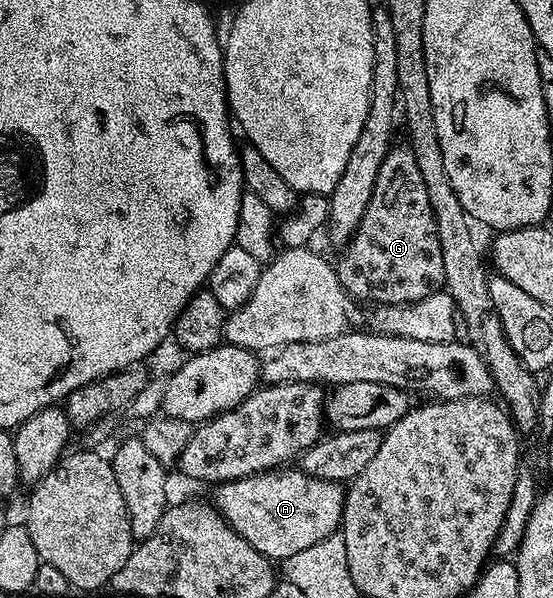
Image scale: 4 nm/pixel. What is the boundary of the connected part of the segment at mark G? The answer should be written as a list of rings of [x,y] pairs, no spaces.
[[[390,147],[383,165],[379,165],[379,177],[375,177],[375,193],[371,193],[371,201],[367,201],[367,209],[363,209],[363,221],[359,221],[355,233],[340,255],[341,260],[335,263],[337,276],[345,292],[353,296],[354,300],[366,299],[369,305],[413,303],[442,290],[445,282],[443,249],[439,249],[431,197],[427,197],[427,185],[423,183],[423,173],[419,173],[419,161],[415,159],[412,147]]]

